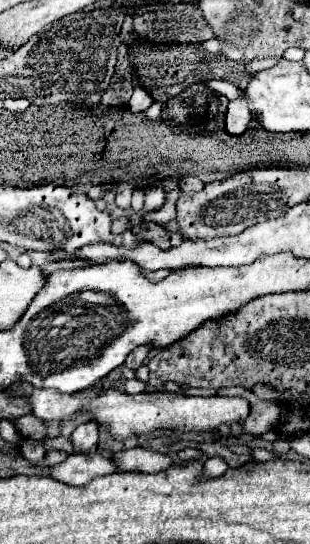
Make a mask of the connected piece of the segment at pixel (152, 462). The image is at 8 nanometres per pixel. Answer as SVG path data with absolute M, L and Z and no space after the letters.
M143 447L117 453L111 457L111 461L119 471L131 471L131 473L159 473L173 463L169 455L143 449Z

